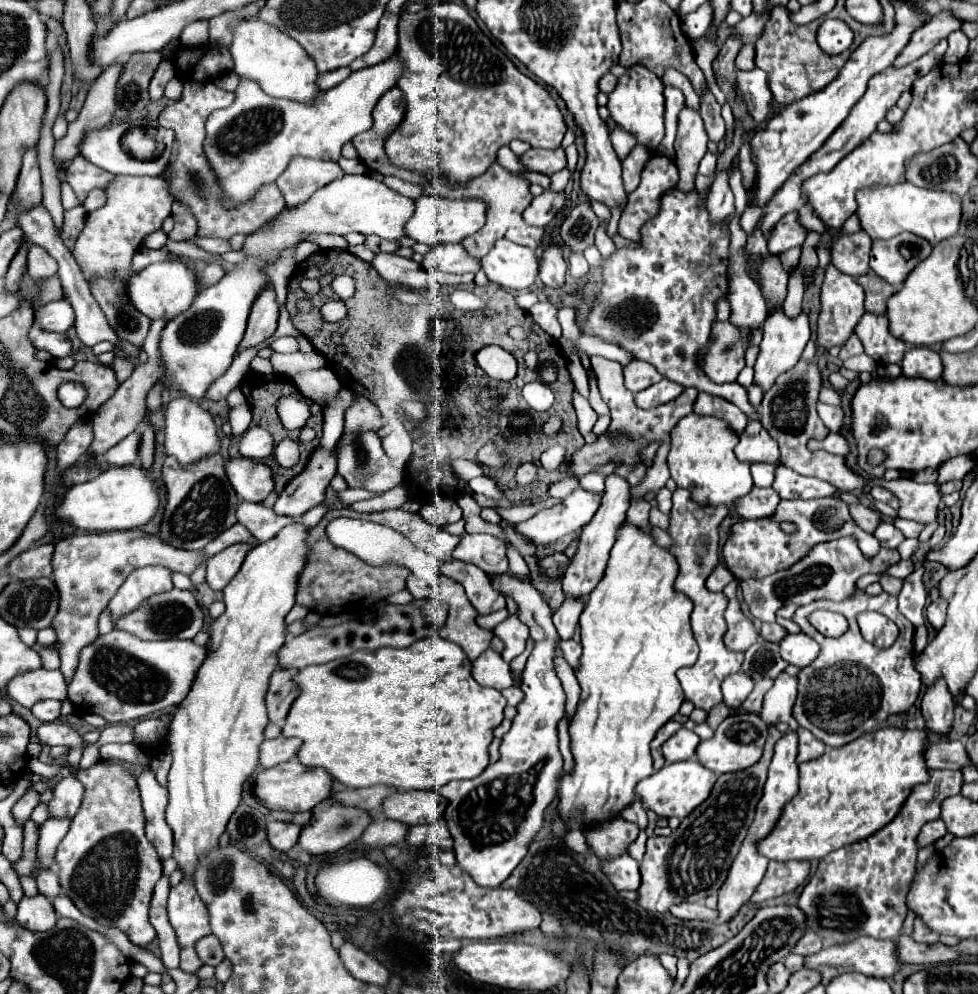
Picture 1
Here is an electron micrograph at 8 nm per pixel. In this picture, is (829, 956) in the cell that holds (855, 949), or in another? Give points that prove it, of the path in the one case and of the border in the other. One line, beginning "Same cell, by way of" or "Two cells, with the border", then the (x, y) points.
Same cell, by way of (842, 954)

